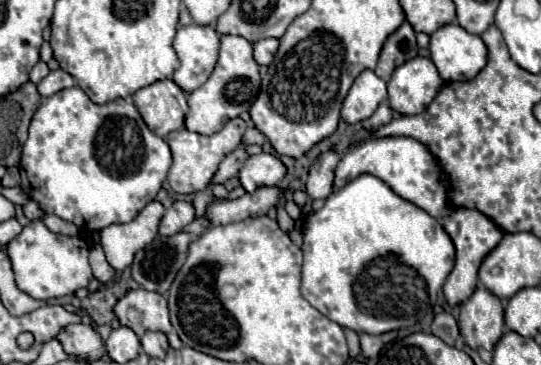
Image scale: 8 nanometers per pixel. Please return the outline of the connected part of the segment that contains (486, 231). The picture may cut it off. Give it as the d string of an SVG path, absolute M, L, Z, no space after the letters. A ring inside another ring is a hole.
M459 208L459 210L455 210L453 214L445 216L445 218L441 220L441 224L443 224L445 232L451 236L453 244L455 244L455 248L457 248L455 268L451 270L451 274L447 276L445 286L443 286L443 292L445 292L447 302L449 302L451 306L455 306L455 304L465 302L465 300L473 294L473 290L475 290L475 286L477 286L477 280L479 280L479 278L477 278L477 270L479 270L483 258L501 242L503 232L497 228L497 224L495 224L489 216L485 216L485 214L479 212L479 210L471 210L471 208Z

